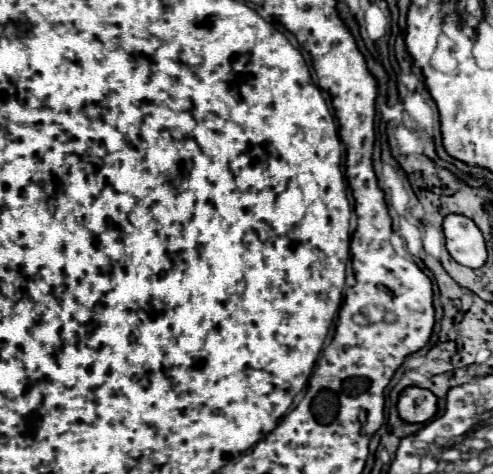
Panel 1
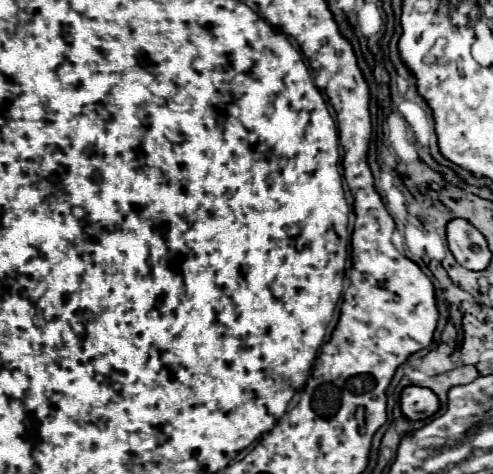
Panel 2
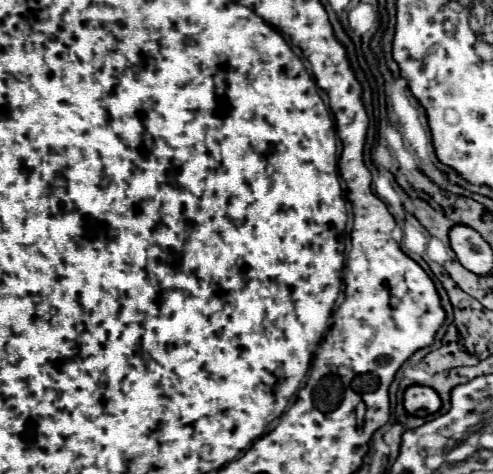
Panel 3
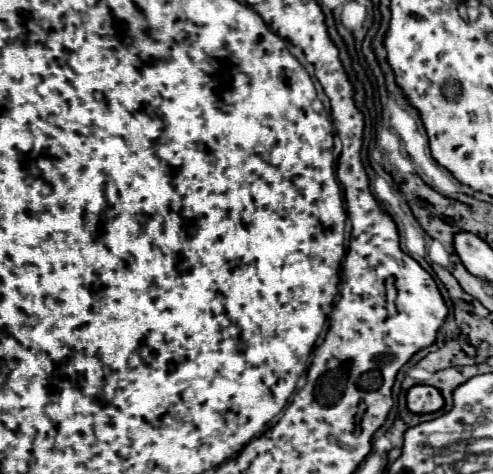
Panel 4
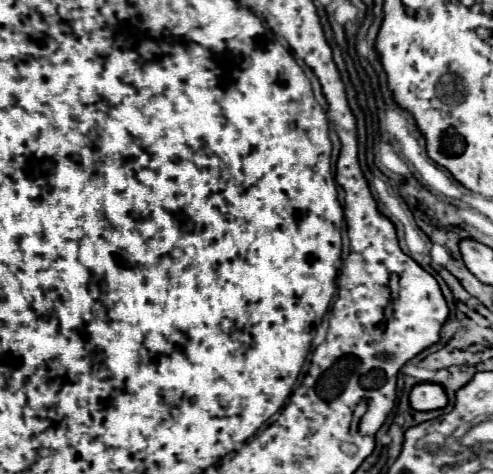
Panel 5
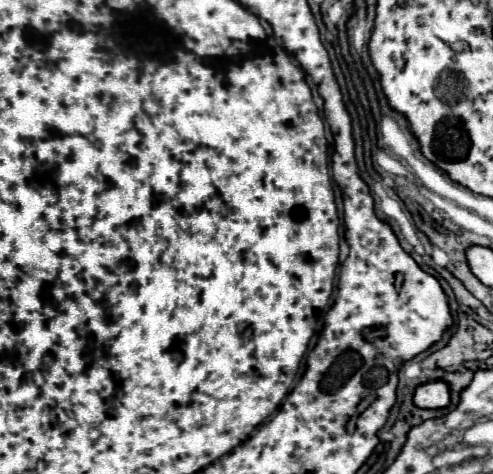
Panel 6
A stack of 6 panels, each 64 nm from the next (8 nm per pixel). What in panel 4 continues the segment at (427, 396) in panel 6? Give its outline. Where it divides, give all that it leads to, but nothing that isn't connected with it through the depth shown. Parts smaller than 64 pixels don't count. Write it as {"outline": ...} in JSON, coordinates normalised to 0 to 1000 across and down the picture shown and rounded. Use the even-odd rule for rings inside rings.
{"outline":[[[844,810],[828,823],[828,861],[844,873],[864,873],[864,869],[884,869],[901,857],[901,840],[888,819],[876,819],[868,810]]]}

